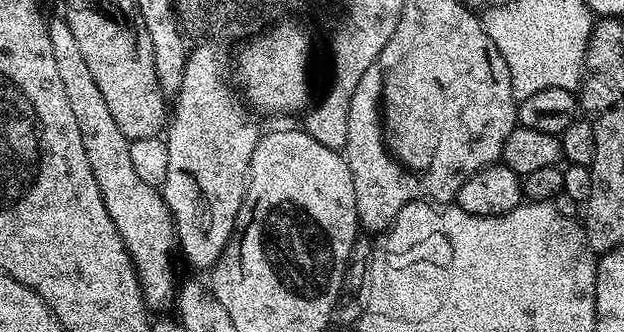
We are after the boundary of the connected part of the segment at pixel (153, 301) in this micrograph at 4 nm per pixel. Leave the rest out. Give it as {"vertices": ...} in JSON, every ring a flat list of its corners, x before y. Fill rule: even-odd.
{"vertices":[[65,17,49,19,48,40,52,40,52,53,60,80,64,80,68,105,76,116,76,124,80,124,80,140,84,140,84,152,88,152,92,176,96,176,104,208,108,208,108,216,112,216,112,224,116,224,134,262,138,282,142,286,142,298,150,308,170,306,176,297,174,266,170,263,170,253,176,250,176,235,170,210,166,207,159,187,144,184,144,180,140,180,140,175,135,171,130,151,131,139,126,138,116,125,108,103,100,93,100,87,96,85,96,80,92,80,87,53,80,48,74,29]]}

